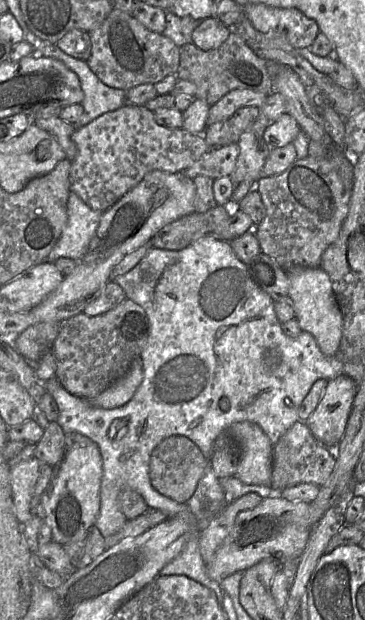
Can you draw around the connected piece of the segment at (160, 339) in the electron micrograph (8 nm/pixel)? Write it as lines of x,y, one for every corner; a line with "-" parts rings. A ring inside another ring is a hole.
203,237
181,250
166,250
151,247
136,266
134,266
127,273
116,276
112,281
122,287
126,294
126,298
134,301
145,310
149,319
148,339
140,354
143,365
143,380
137,388
135,394
123,406
113,409
103,409
93,406
87,399
69,393
60,384
56,376
51,377
44,383
46,391
52,395
58,405
59,416
56,423
61,426
64,433
78,432
90,438
99,447
102,456
102,480
100,487
100,511
94,526
100,531
104,539
106,539
120,531
125,525
127,519
119,510
117,503
119,491
123,486
129,486
138,492
144,498
149,508
159,509
164,512
167,517
177,516
179,513
188,509
196,516
198,521
208,522
211,520
211,518
220,513
229,503
229,500
227,499
224,490
219,483
219,478
214,474
214,472
210,470
208,466
205,469
205,472
201,477
194,494
187,501
187,503
181,504
175,502
174,500
157,492
151,485
149,478
149,463
153,449
161,441
163,441
163,439
171,435
182,435
189,438
194,444
196,444
206,459
209,459
213,450
215,449
215,440
224,434
231,425
241,421
250,421
259,425
269,437
271,443
275,445
279,438
282,437
296,421
299,420
299,407
302,404
304,398
307,396
314,382
318,379
331,380
339,375
345,374
345,364
337,356
327,356
323,354
319,349
315,338
309,332
301,331
301,333
295,338
288,337
284,333
282,325
278,320
275,312
275,302
268,293
263,291
254,282
249,274
247,265
237,257
230,245
230,241
217,240
213,237
-
115,419
122,419
126,421
127,424
127,433
121,439
112,439
108,436
109,426

